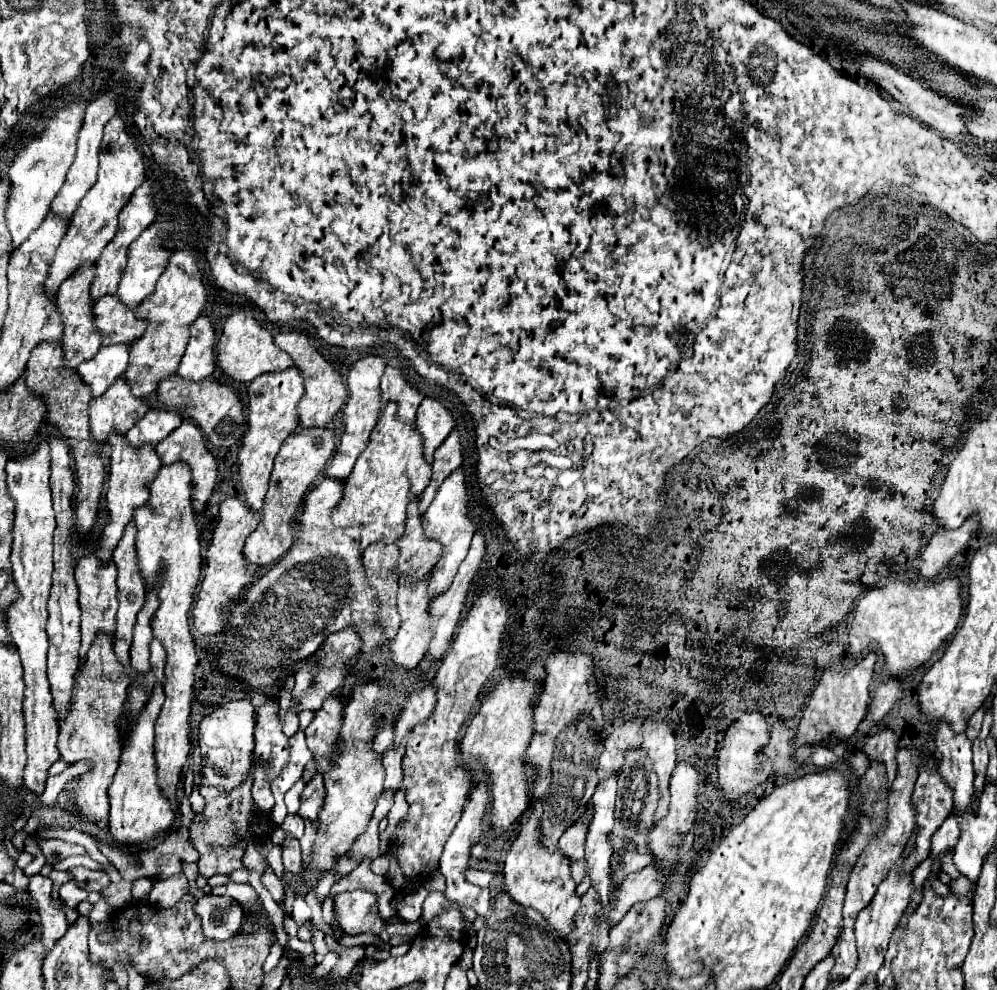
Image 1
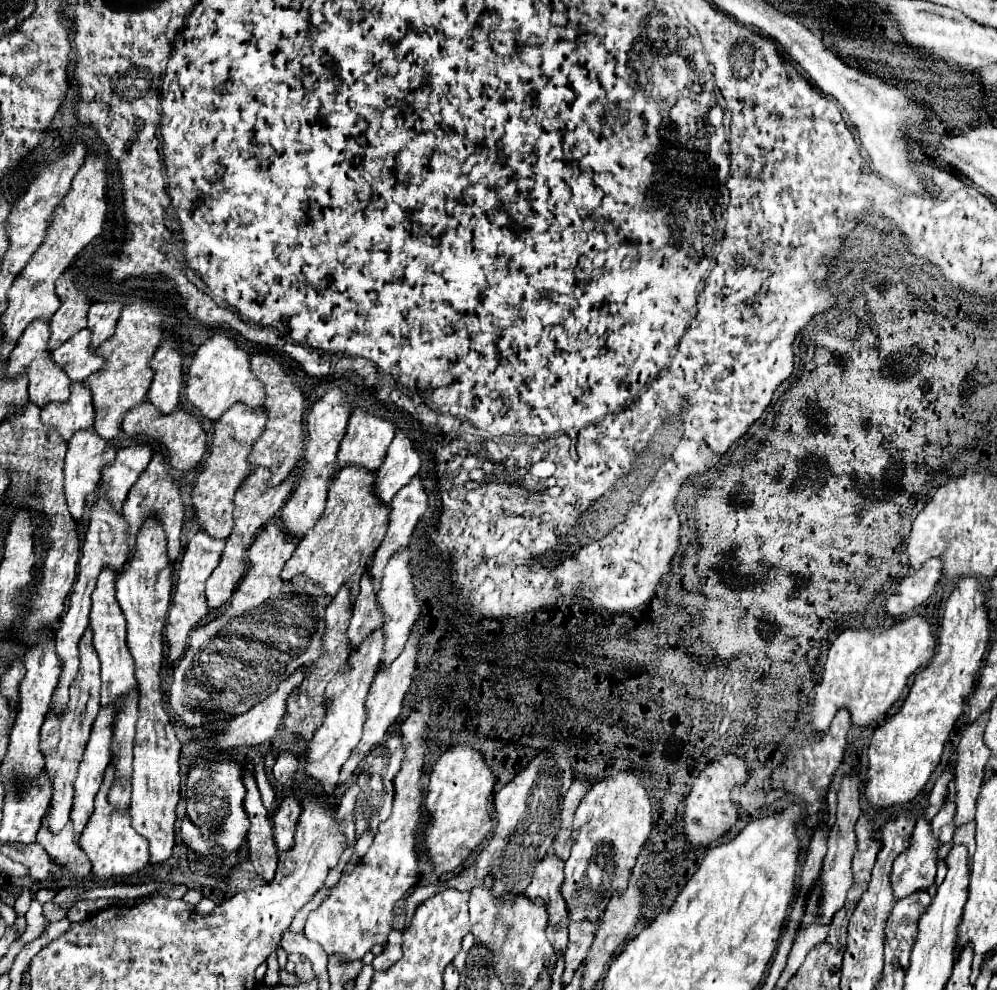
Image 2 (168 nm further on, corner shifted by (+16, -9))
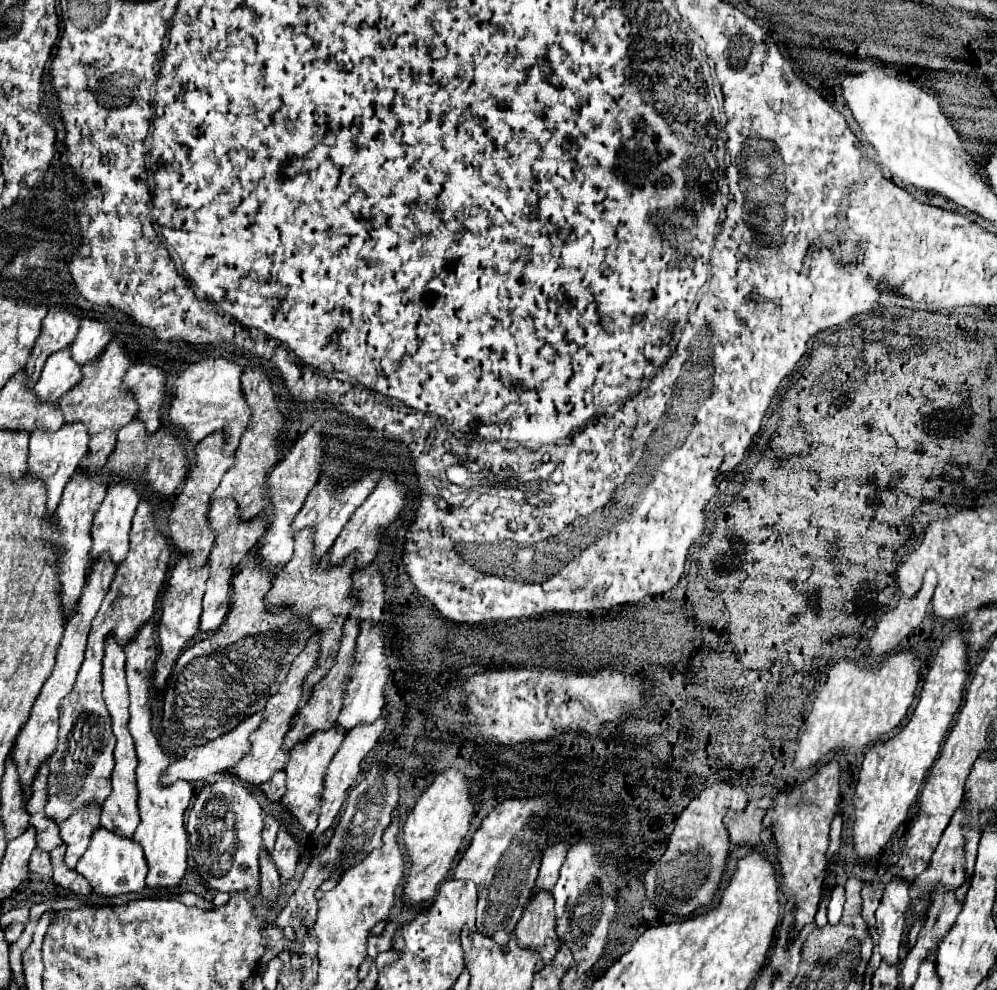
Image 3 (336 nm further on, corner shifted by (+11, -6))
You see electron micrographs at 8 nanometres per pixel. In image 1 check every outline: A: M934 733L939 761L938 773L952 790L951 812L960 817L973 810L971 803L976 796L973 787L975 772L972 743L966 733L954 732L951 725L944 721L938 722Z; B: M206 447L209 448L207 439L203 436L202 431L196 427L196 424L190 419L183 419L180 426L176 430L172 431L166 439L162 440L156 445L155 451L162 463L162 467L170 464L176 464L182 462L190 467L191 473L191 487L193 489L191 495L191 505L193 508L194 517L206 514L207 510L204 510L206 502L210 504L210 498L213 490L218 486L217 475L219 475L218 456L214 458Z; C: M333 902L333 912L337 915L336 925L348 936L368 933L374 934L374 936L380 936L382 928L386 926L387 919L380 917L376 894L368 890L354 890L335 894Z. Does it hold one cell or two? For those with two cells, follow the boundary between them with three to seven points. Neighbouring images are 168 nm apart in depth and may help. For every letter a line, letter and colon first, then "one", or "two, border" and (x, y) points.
A: one
B: one
C: one

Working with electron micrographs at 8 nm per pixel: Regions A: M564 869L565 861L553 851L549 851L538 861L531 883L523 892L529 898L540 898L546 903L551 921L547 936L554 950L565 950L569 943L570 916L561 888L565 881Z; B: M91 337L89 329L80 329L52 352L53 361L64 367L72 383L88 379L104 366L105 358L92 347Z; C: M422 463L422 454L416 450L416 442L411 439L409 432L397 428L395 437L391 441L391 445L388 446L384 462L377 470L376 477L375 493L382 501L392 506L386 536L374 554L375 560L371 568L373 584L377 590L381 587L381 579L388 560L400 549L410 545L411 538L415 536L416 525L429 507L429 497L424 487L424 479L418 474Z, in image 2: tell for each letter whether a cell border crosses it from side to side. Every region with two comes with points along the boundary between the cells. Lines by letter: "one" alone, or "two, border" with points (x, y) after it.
A: one
B: one
C: two, border (417, 473), (391, 499), (391, 503)

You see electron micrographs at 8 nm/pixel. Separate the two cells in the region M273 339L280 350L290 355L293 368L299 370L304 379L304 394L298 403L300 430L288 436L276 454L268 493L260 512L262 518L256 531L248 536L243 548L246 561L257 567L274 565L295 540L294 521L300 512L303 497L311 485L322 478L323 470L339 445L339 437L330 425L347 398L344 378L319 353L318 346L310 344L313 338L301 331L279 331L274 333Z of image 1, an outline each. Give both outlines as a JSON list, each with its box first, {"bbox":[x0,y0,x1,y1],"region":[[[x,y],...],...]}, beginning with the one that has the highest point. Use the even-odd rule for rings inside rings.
[{"bbox":[273,331,347,429],"region":[[[279,331],[273,335],[274,342],[280,350],[287,352],[292,358],[293,368],[299,370],[304,379],[304,394],[298,403],[299,429],[329,428],[332,419],[344,406],[347,389],[344,378],[319,353],[318,346],[310,344],[313,338],[301,331]]]},{"bbox":[243,427,339,567],"region":[[[331,427],[299,430],[284,440],[274,460],[268,493],[260,512],[262,518],[256,531],[248,536],[243,548],[247,562],[257,567],[274,565],[291,547],[295,540],[295,516],[300,512],[303,497],[311,485],[322,478],[323,470],[329,464],[337,445],[339,437]]]}]

